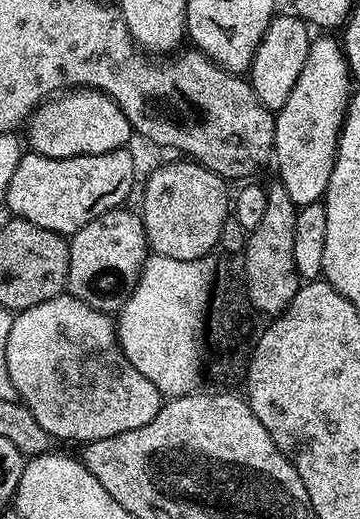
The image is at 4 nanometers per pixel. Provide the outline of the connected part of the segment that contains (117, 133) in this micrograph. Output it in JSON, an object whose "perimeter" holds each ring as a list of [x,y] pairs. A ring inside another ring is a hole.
{"perimeter":[[[76,86],[47,97],[27,117],[27,128],[31,147],[38,155],[50,158],[109,152],[125,147],[129,143],[127,140],[134,136],[128,113],[123,112],[111,96],[87,86]]]}

